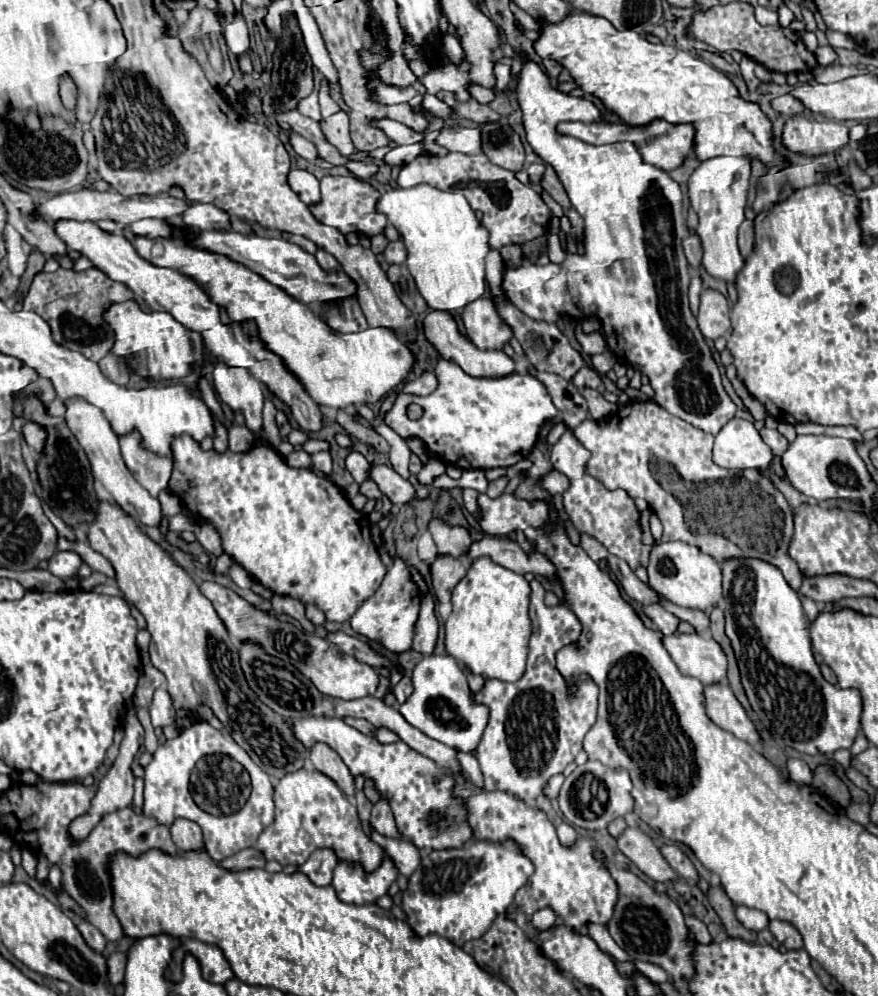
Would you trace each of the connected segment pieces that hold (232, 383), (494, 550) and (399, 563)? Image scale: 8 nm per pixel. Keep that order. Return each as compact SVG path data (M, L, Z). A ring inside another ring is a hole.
M220 362L214 368L214 388L224 404L234 412L242 412L246 426L252 432L262 428L262 384L246 368L232 368Z
M484 536L480 542L474 542L468 550L468 560L472 562L474 558L480 556L490 556L496 564L518 572L518 574L534 574L534 576L544 576L550 582L560 584L558 578L558 570L554 568L554 564L550 562L550 558L542 556L542 552L538 552L532 544L530 554L522 550L522 546L512 540L512 538L504 538L504 536Z
M394 556L394 564L386 572L384 582L380 584L376 594L372 594L368 600L364 600L358 606L358 610L350 618L350 624L352 624L352 630L358 632L360 636L380 642L388 652L402 654L412 648L414 624L418 620L418 608L420 608L420 590L412 582L406 562L398 556Z

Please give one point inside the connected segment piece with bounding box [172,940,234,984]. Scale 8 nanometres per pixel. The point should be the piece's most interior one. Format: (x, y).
(215, 968)

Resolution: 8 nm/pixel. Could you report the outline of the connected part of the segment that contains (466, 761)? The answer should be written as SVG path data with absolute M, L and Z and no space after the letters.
M456 750L456 760L460 762L460 766L464 768L464 772L470 776L470 780L476 784L476 786L482 786L482 772L480 772L480 766L478 766L478 760L472 756L472 754L466 754L466 752L458 752Z

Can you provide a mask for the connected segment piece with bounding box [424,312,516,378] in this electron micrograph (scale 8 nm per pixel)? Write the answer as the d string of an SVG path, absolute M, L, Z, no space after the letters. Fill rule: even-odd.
M430 312L424 318L424 332L426 332L426 338L438 348L442 358L456 362L470 376L502 378L502 376L510 376L510 374L516 372L512 358L508 358L502 350L478 350L466 336L462 336L456 328L456 322L452 320L452 316L448 312Z

